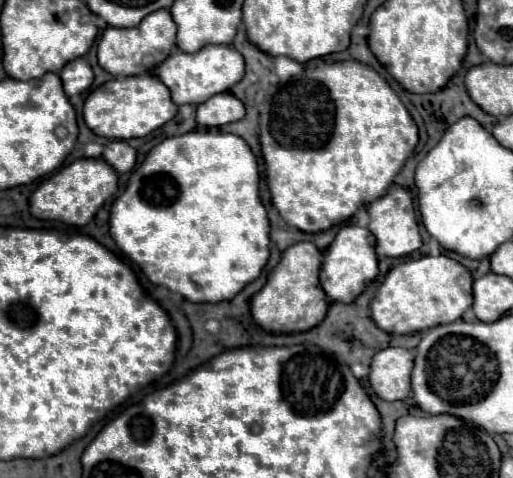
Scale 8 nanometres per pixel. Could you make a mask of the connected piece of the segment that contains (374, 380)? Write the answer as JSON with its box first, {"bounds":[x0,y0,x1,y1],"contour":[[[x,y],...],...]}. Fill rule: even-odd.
{"bounds":[369,347,413,401],"contour":[[[387,347],[375,353],[371,361],[369,383],[383,401],[399,401],[411,395],[413,351],[403,347]]]}

